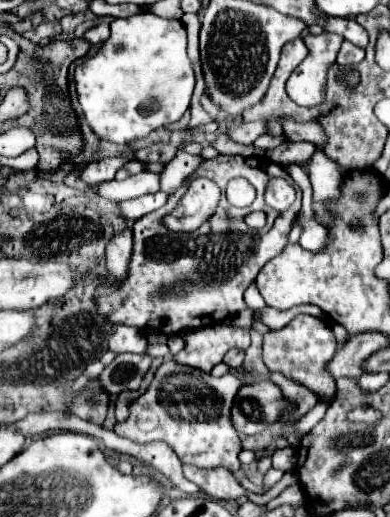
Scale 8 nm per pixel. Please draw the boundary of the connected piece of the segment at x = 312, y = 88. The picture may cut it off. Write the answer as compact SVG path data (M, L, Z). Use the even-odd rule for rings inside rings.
M321 33L303 37L309 55L297 65L287 81L289 97L303 107L319 105L325 99L325 73L339 53L343 43L341 35Z

